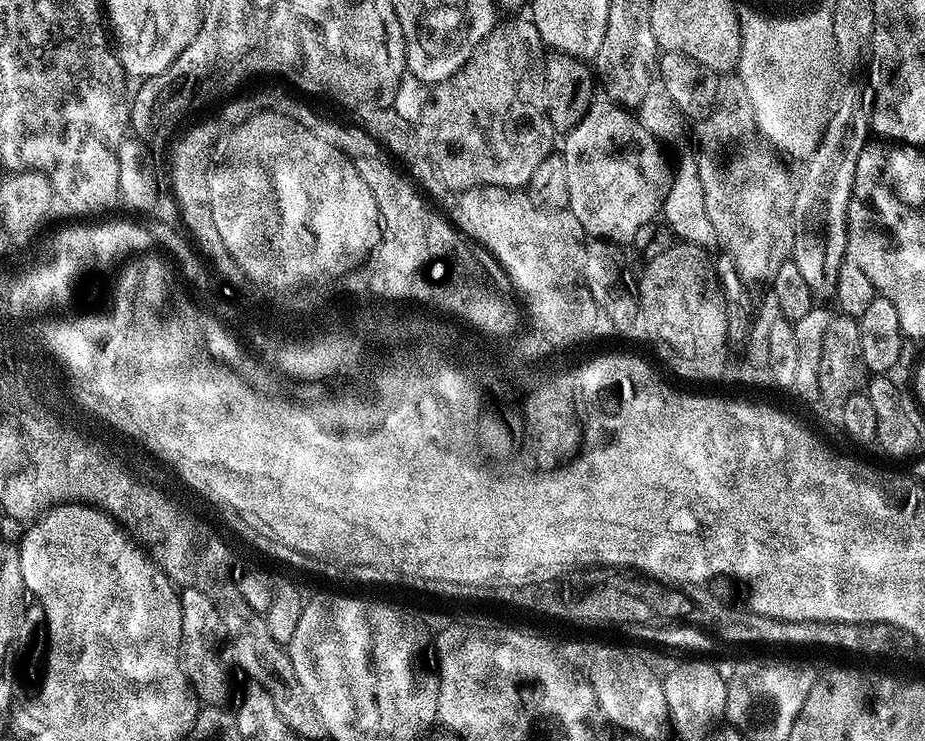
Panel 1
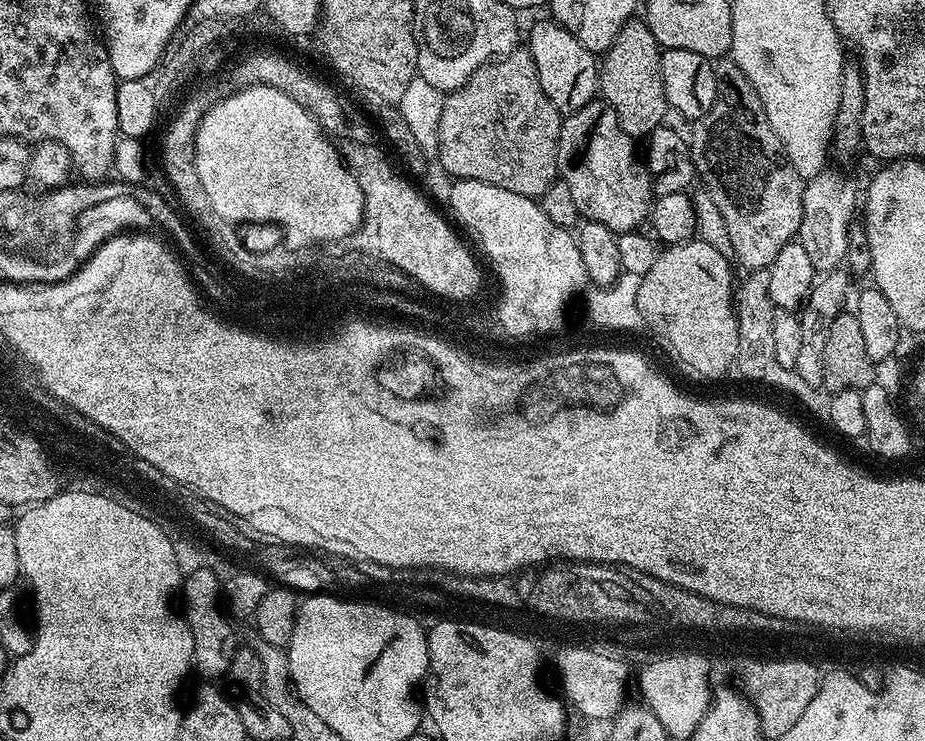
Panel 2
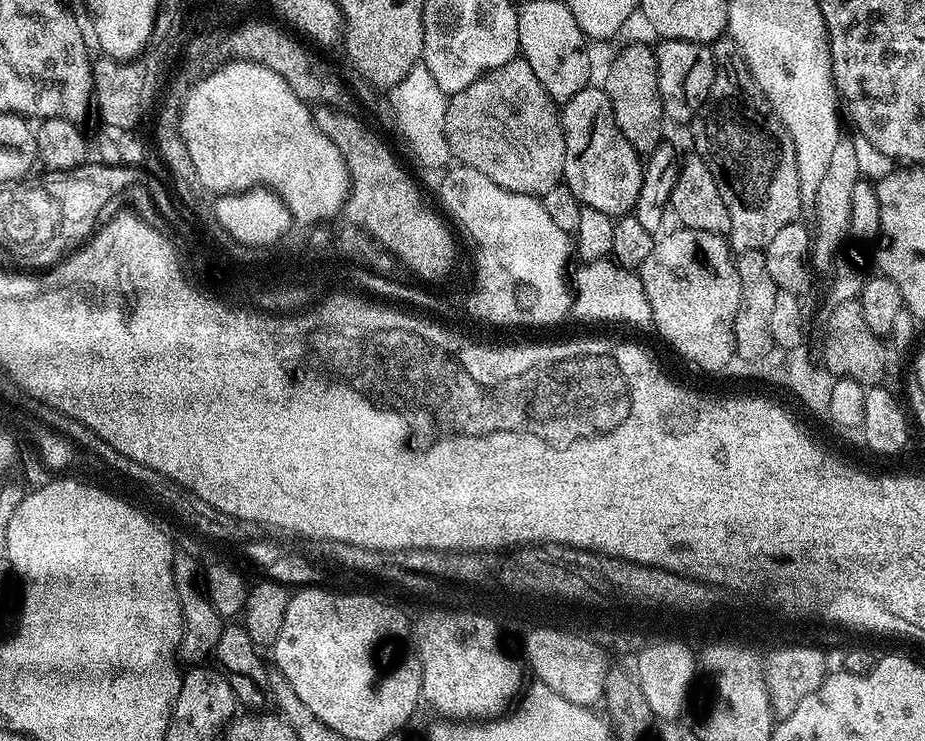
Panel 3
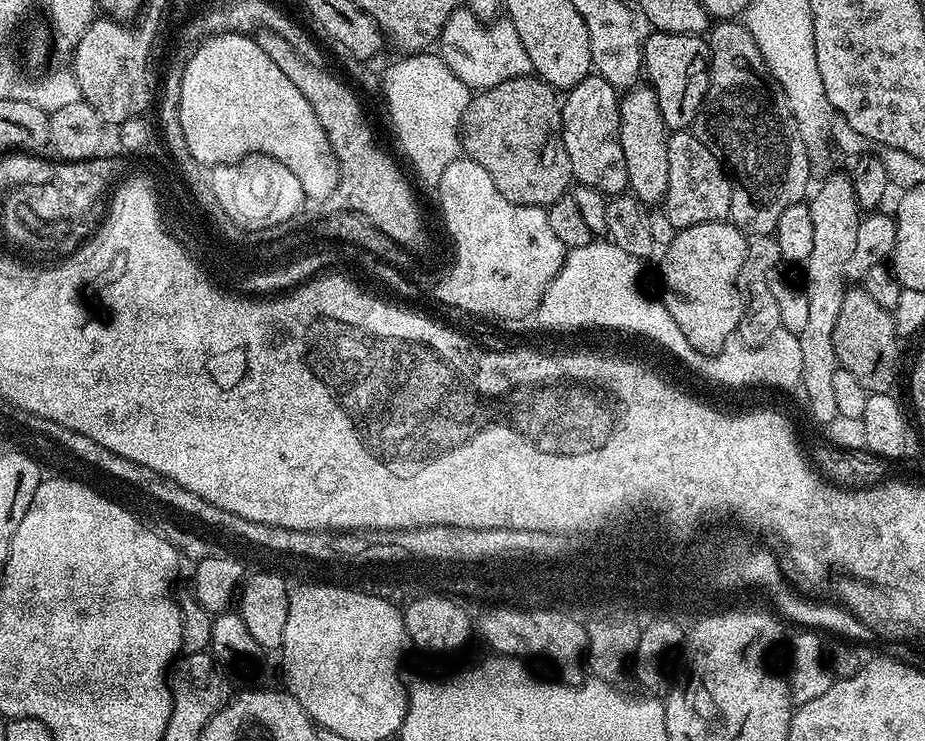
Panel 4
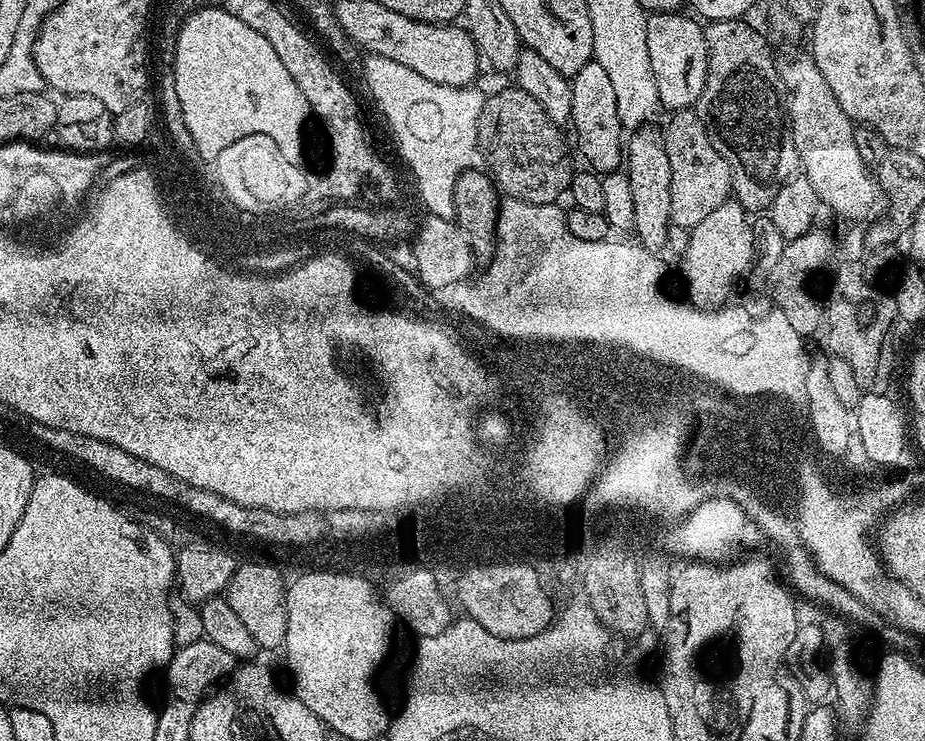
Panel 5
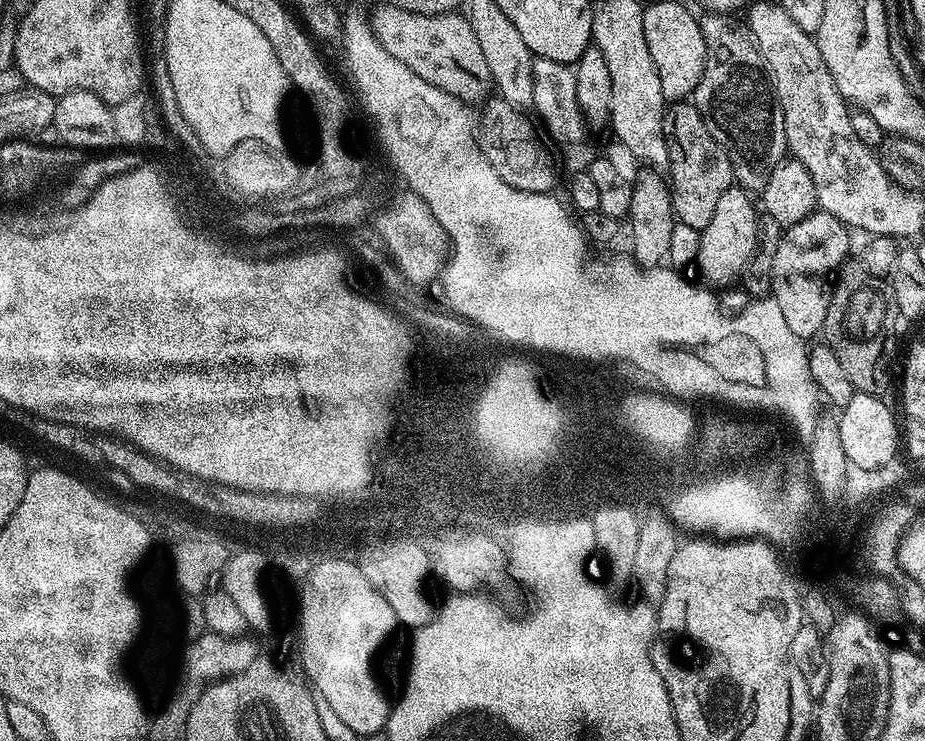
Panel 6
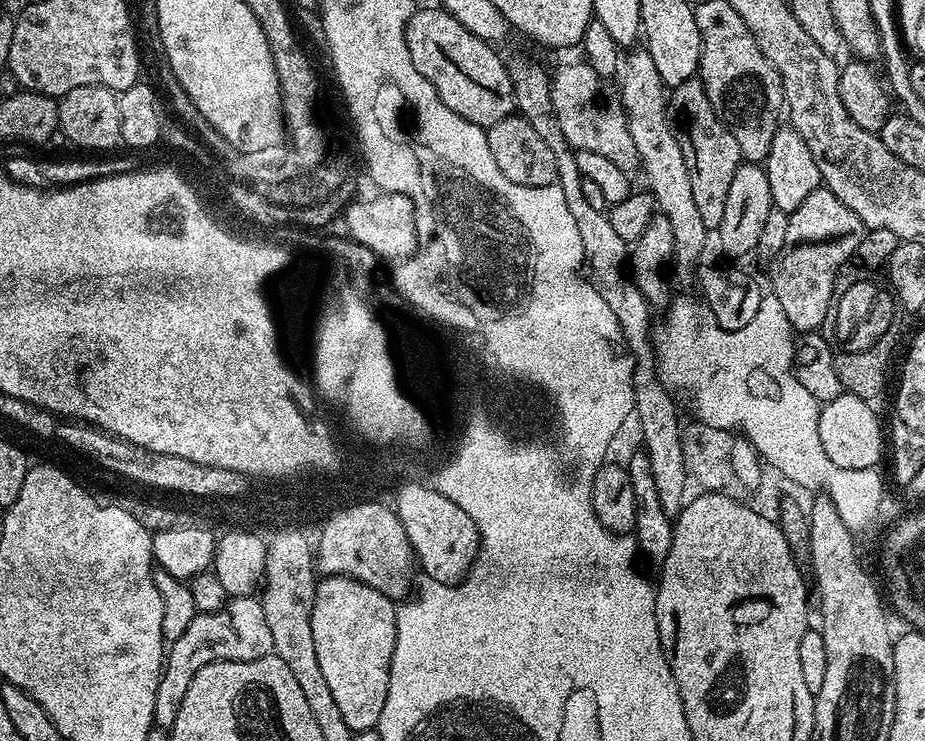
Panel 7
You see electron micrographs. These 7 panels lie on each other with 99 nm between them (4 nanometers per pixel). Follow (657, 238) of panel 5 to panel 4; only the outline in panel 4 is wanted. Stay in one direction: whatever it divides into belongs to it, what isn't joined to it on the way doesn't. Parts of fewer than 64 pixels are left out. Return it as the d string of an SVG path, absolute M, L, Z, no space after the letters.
M637 82L620 96L620 145L626 158L628 188L645 206L659 205L666 194L666 182L670 178L670 162L666 158L669 135L651 84Z

